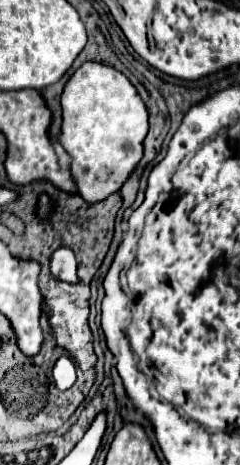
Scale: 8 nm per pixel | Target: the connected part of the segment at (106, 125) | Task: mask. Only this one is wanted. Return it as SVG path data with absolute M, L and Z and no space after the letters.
M83 63L73 73L73 77L67 81L63 95L61 95L61 109L63 109L63 121L61 121L59 143L71 157L69 169L71 169L75 187L87 203L103 201L107 195L121 189L125 179L131 175L131 171L143 157L143 139L149 129L147 109L145 109L137 89L131 85L131 81L117 69L107 67L103 63Z

